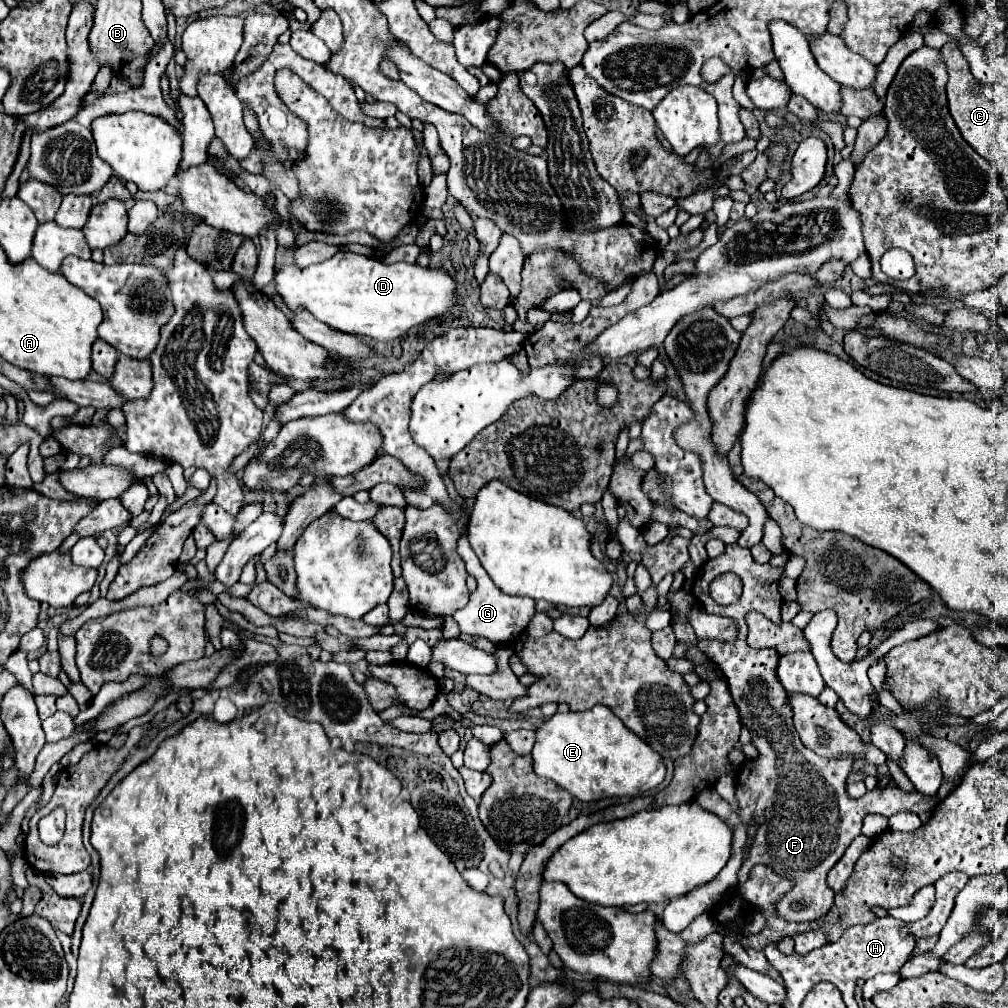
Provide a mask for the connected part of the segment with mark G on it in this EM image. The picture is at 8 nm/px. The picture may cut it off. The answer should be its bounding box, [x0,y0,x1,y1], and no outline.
[453,530,537,646]

